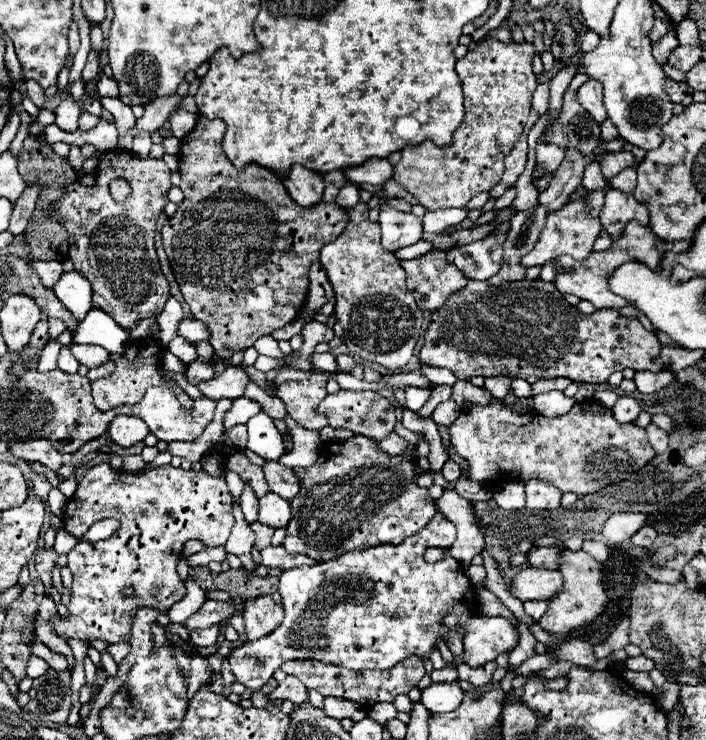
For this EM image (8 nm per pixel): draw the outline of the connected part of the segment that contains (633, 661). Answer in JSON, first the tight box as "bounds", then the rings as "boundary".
{"bounds":[625,656,655,672],"boundary":[[[637,656],[637,658],[627,658],[625,660],[625,668],[637,670],[637,672],[651,672],[653,666],[655,666],[655,662],[645,658],[645,656]]]}

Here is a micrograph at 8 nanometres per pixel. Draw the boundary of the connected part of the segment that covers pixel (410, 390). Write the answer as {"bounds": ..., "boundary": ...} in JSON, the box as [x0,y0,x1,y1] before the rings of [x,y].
{"bounds":[407,386,431,412],"boundary":[[[407,386],[407,408],[413,412],[419,412],[429,400],[429,396],[431,396],[431,386],[425,386],[425,388]]]}

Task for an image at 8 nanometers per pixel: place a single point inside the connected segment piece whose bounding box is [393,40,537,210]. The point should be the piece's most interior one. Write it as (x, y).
(497, 79)

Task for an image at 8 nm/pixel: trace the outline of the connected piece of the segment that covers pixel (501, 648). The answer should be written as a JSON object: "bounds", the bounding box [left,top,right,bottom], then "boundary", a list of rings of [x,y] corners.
{"bounds":[463,614,519,668],"boundary":[[[473,614],[473,626],[465,626],[463,659],[471,668],[479,668],[499,654],[509,652],[519,642],[519,630],[507,618],[489,618]]]}

